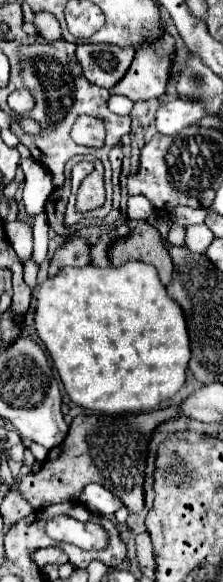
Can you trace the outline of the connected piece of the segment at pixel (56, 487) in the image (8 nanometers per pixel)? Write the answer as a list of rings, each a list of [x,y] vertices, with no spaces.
[[[172,405],[150,413],[130,415],[78,415],[70,423],[66,439],[52,449],[38,473],[20,479],[18,491],[34,507],[72,501],[82,495],[86,483],[100,483],[112,491],[132,513],[144,509],[144,467],[148,455],[148,435],[162,423],[180,415],[180,405]]]

